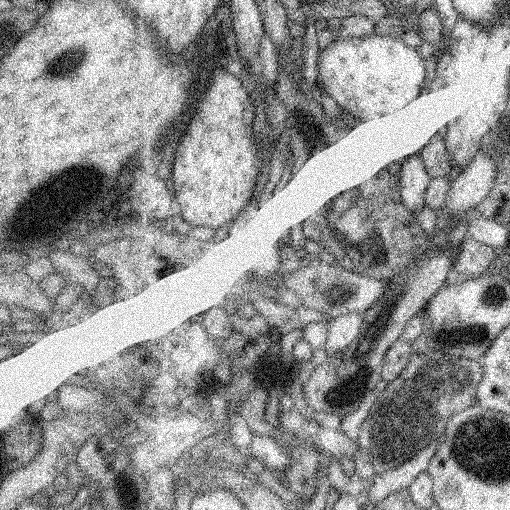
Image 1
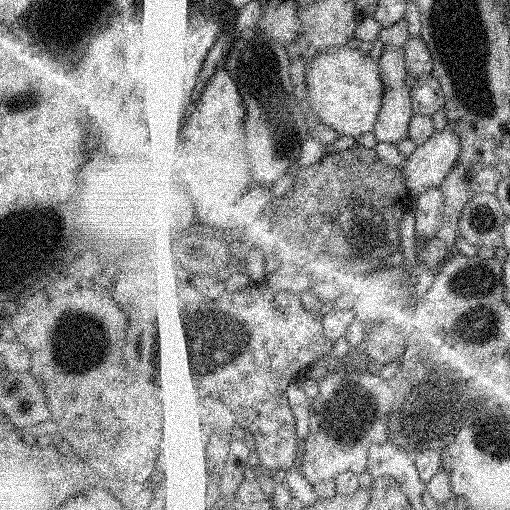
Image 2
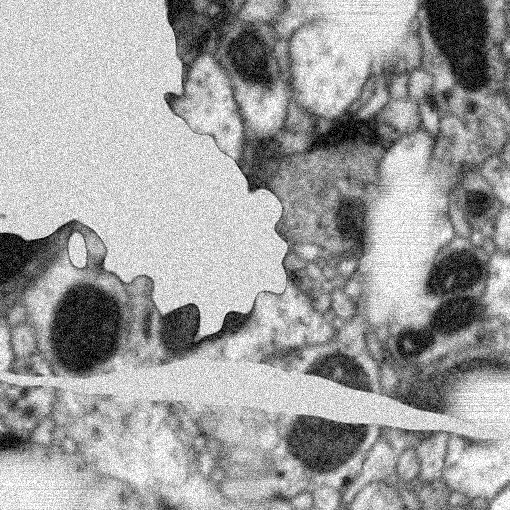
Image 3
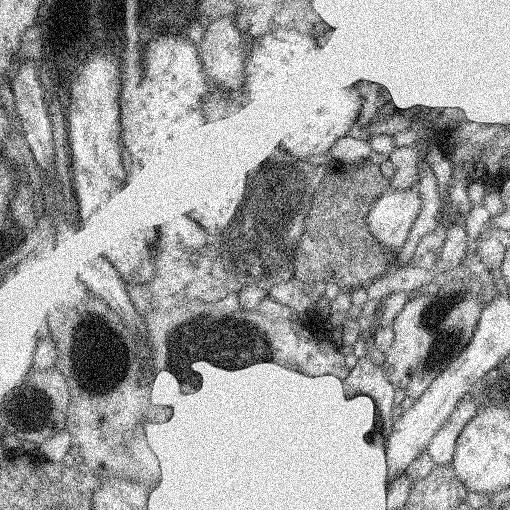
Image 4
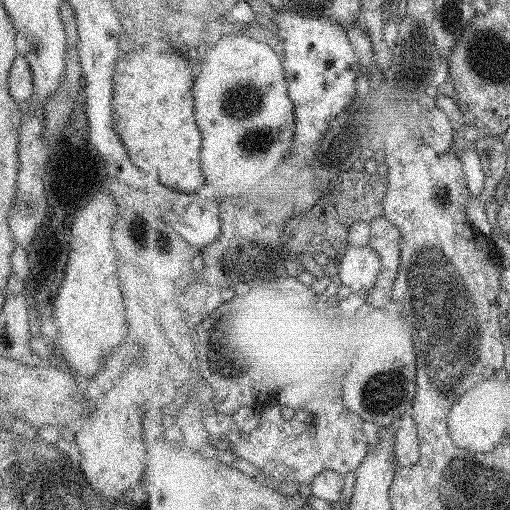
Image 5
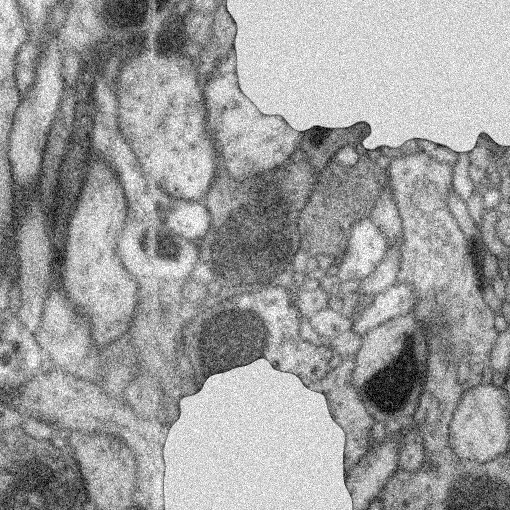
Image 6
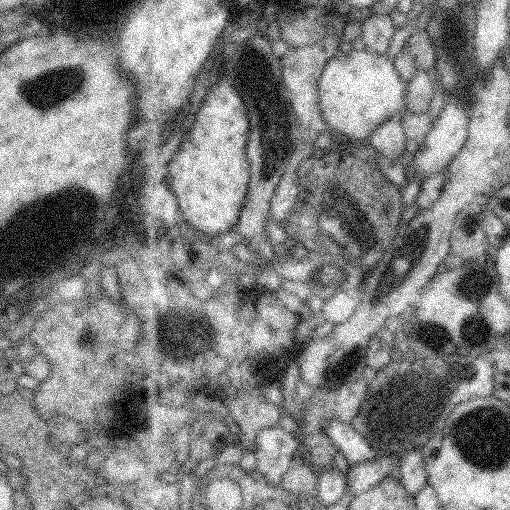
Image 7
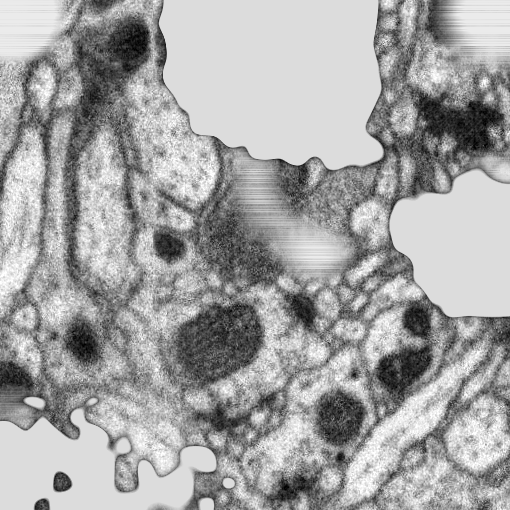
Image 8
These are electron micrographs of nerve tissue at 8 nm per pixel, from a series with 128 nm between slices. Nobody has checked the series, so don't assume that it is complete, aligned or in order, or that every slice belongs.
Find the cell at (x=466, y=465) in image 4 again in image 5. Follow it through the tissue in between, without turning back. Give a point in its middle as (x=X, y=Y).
(x=478, y=422)

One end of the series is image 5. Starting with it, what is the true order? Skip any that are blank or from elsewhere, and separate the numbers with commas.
5, 6, 8, 4, 3, 2, 7, 1

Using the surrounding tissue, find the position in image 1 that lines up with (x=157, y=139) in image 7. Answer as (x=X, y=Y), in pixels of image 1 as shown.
(x=149, y=128)

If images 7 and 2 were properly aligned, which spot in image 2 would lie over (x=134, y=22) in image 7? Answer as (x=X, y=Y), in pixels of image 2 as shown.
(x=107, y=18)

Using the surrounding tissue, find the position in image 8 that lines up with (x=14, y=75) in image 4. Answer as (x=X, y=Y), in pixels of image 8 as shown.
(x=33, y=96)

